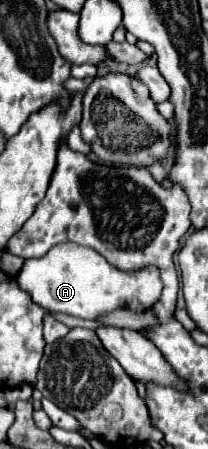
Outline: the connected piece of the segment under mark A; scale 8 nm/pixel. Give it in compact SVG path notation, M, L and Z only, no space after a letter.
M76 243L54 245L44 257L26 259L16 283L32 295L32 301L44 311L66 313L80 319L96 319L98 315L120 309L130 301L152 307L162 291L160 273L156 267L142 269L138 273L122 273L94 249L80 247Z

